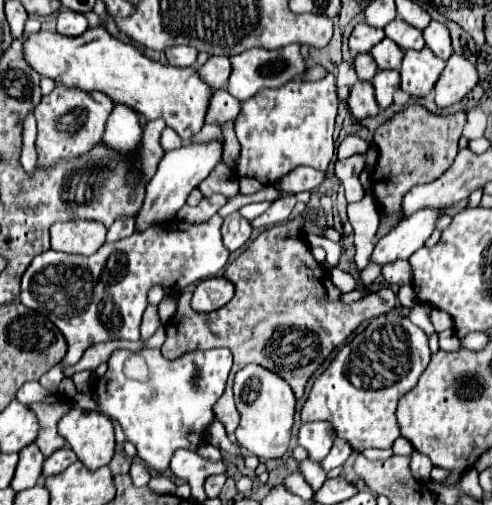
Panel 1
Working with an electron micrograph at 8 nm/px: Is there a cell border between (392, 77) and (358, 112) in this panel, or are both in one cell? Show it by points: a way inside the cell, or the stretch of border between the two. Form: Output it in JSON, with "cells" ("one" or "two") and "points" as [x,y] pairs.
{"cells":"two","points":[[372,82],[373,87],[375,88],[376,100],[379,104],[380,110]]}

